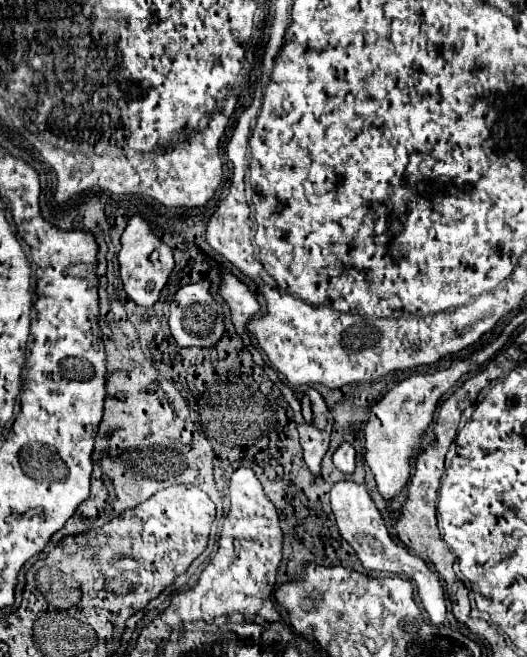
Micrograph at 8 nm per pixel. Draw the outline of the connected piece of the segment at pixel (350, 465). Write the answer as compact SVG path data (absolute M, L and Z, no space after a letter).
M343 442L335 454L333 454L333 464L343 472L343 474L353 474L355 470L355 450L349 442Z

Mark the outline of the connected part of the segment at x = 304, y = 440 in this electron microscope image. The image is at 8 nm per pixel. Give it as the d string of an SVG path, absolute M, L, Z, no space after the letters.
M287 400L289 406L295 412L295 424L299 432L299 440L303 446L303 460L309 466L309 470L317 476L321 470L321 458L329 448L329 432L331 432L331 418L323 430L317 430L313 424L305 422L301 414L301 402L299 400Z

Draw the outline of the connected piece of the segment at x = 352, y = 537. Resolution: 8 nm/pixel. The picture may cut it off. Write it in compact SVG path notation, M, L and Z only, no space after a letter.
M349 480L337 482L331 488L331 510L335 514L335 522L339 528L339 534L349 542L349 546L355 550L357 558L361 560L365 570L377 570L377 572L391 572L391 574L399 574L403 578L409 578L417 584L419 590L419 598L429 614L431 624L439 626L445 622L445 614L447 614L447 606L445 606L445 592L441 588L441 582L437 578L435 572L429 570L429 566L419 558L409 554L403 546L397 546L387 528L385 522L381 518L381 512L377 510L375 502L371 500L371 496L367 494L363 484L355 484Z

